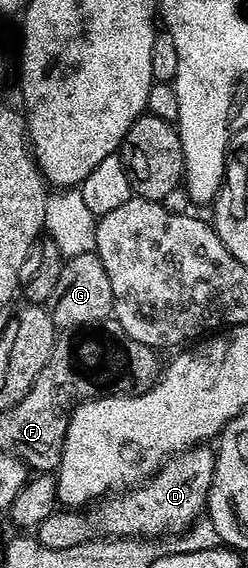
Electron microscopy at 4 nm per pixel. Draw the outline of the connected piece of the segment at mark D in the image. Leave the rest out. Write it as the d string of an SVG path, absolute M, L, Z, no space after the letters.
M205 444L183 450L168 459L142 485L106 496L92 503L84 512L55 512L47 516L47 520L35 527L35 537L47 548L71 548L94 538L153 540L158 536L173 536L184 532L202 517L206 509L216 459L216 453Z

